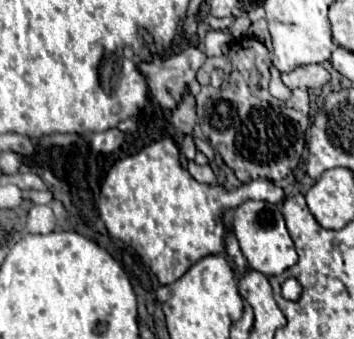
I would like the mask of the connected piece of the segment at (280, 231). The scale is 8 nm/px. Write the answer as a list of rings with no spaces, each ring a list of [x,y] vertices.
[[[257,200],[243,202],[235,210],[233,228],[235,228],[235,236],[239,240],[239,246],[249,262],[249,268],[263,272],[265,276],[277,276],[277,274],[283,274],[287,268],[291,268],[297,262],[297,252],[295,252],[293,240],[285,228],[285,218],[275,204],[257,202]]]

